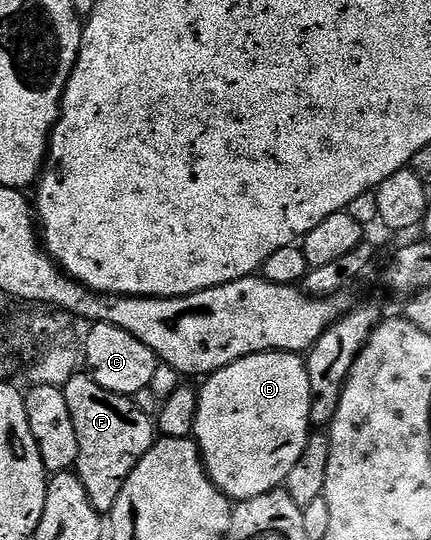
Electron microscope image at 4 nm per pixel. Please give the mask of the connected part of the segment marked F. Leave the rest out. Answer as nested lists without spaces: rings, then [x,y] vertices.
[[[87,373],[72,375],[62,390],[70,409],[70,417],[74,417],[74,433],[78,433],[78,457],[74,474],[82,481],[90,497],[90,505],[94,505],[96,511],[110,513],[114,509],[114,501],[118,501],[118,493],[122,493],[122,485],[126,485],[126,477],[130,477],[134,465],[138,465],[138,461],[146,457],[158,438],[153,416],[148,416],[142,408],[135,407],[132,404],[135,402],[129,396],[115,395],[102,389],[102,385],[98,385]]]

